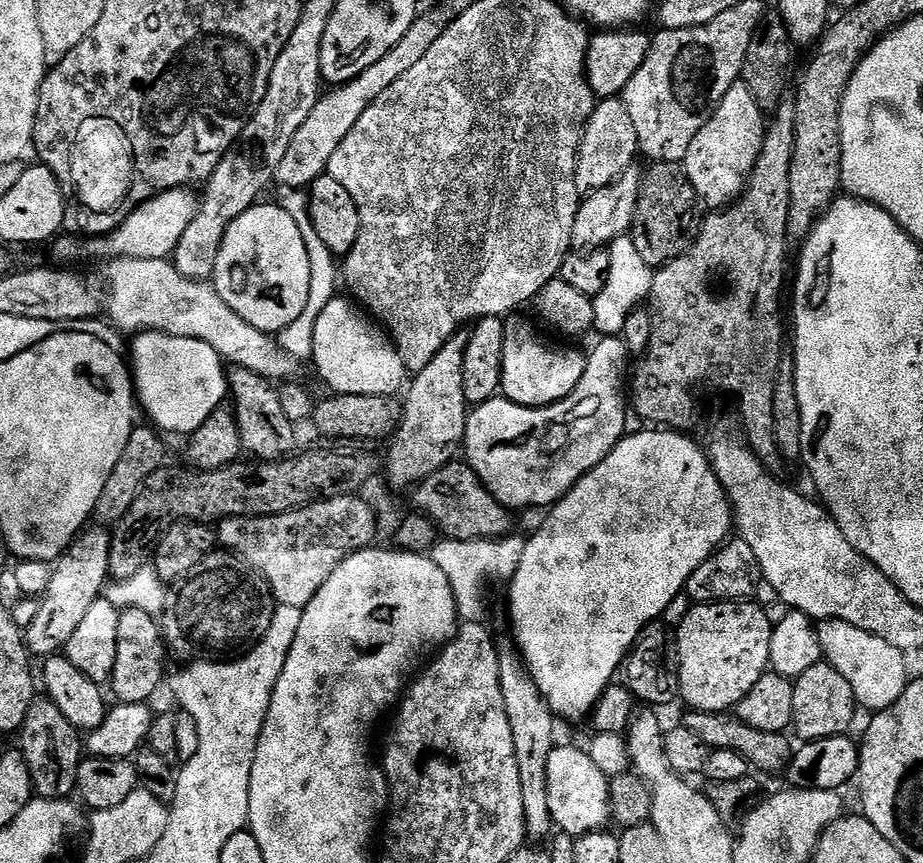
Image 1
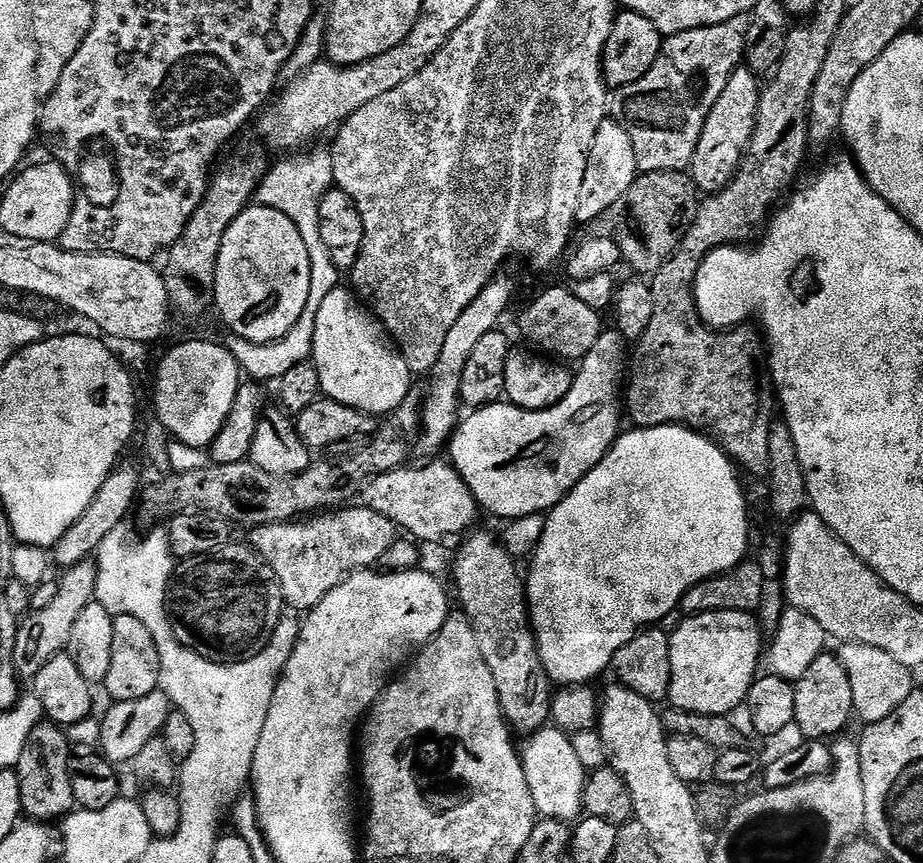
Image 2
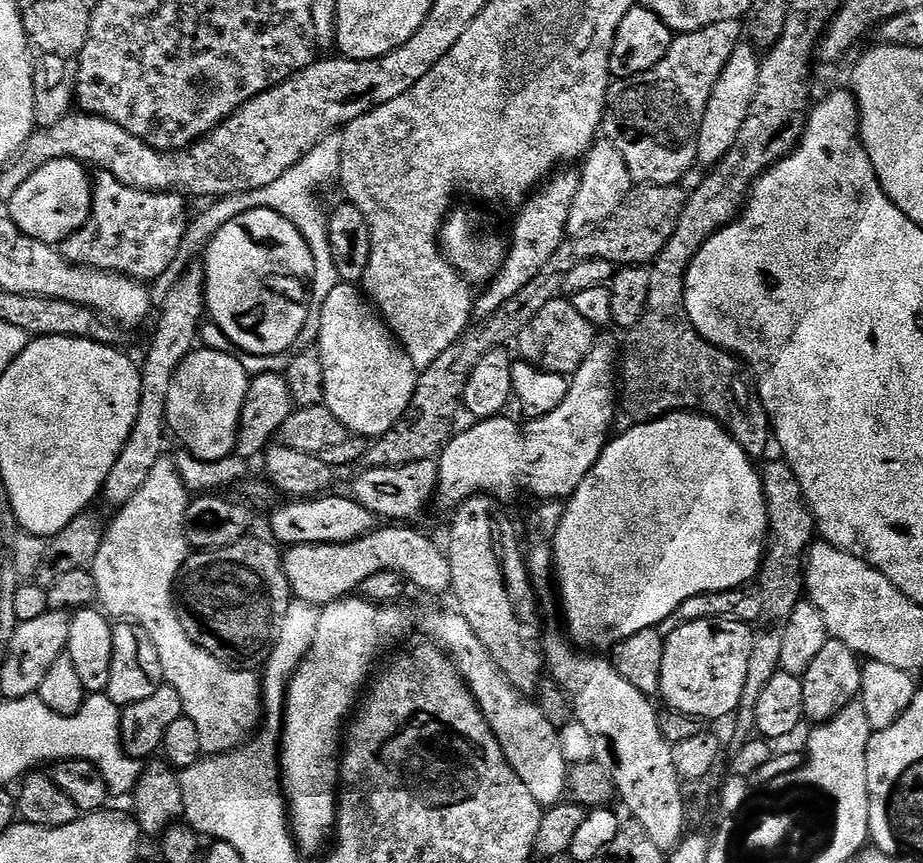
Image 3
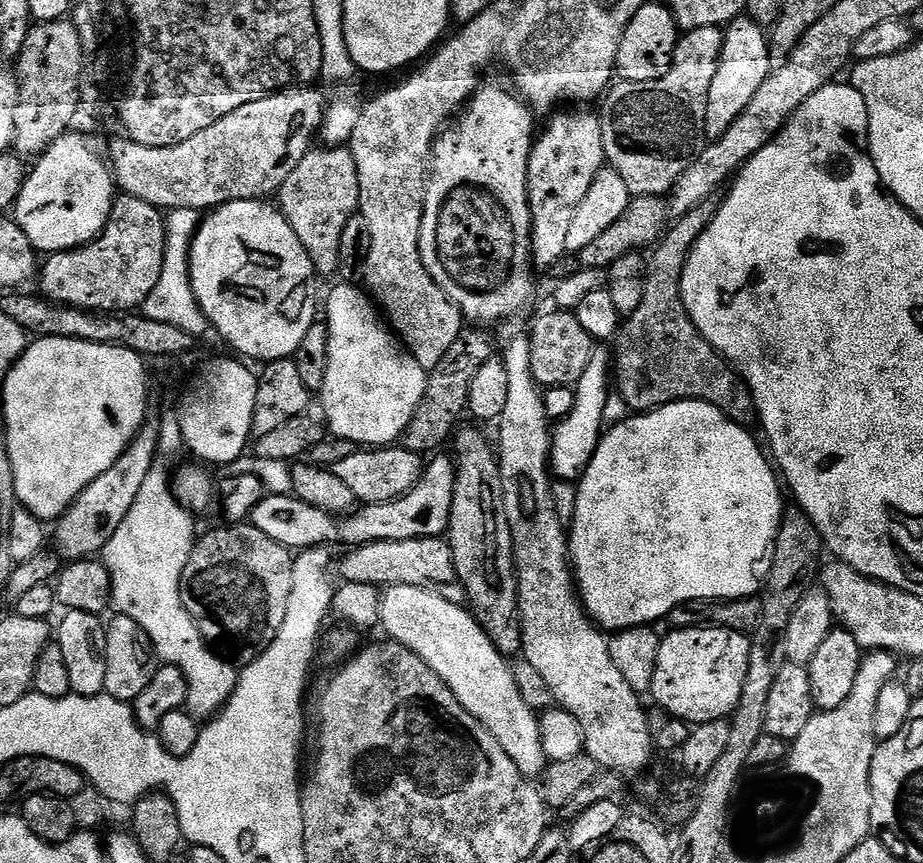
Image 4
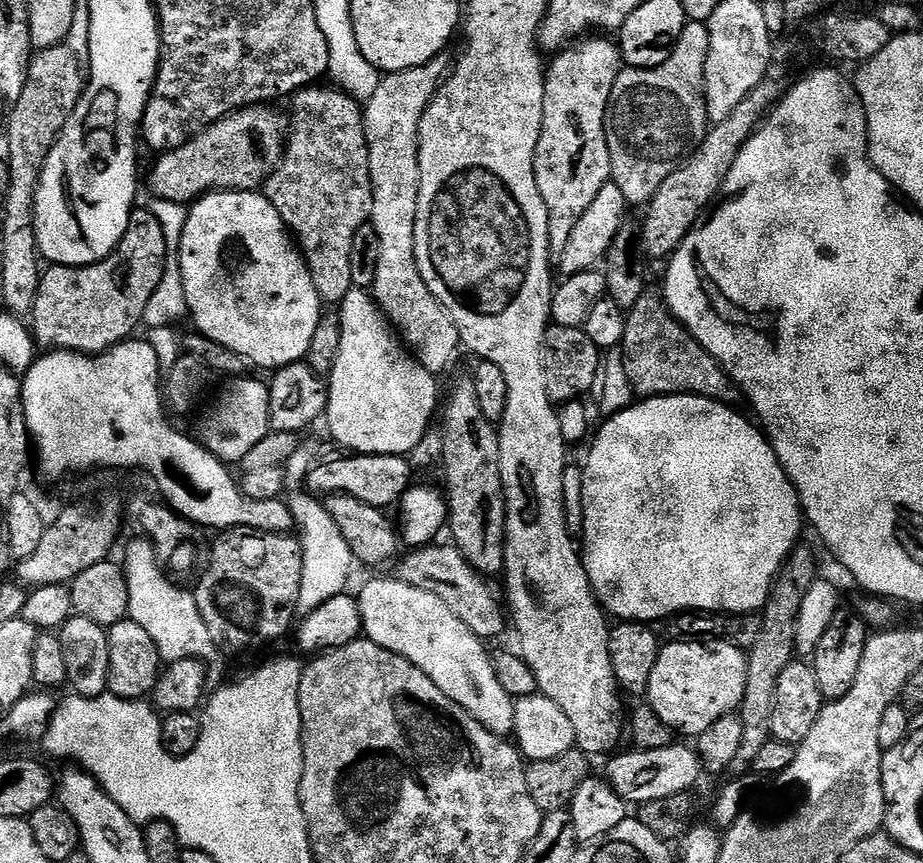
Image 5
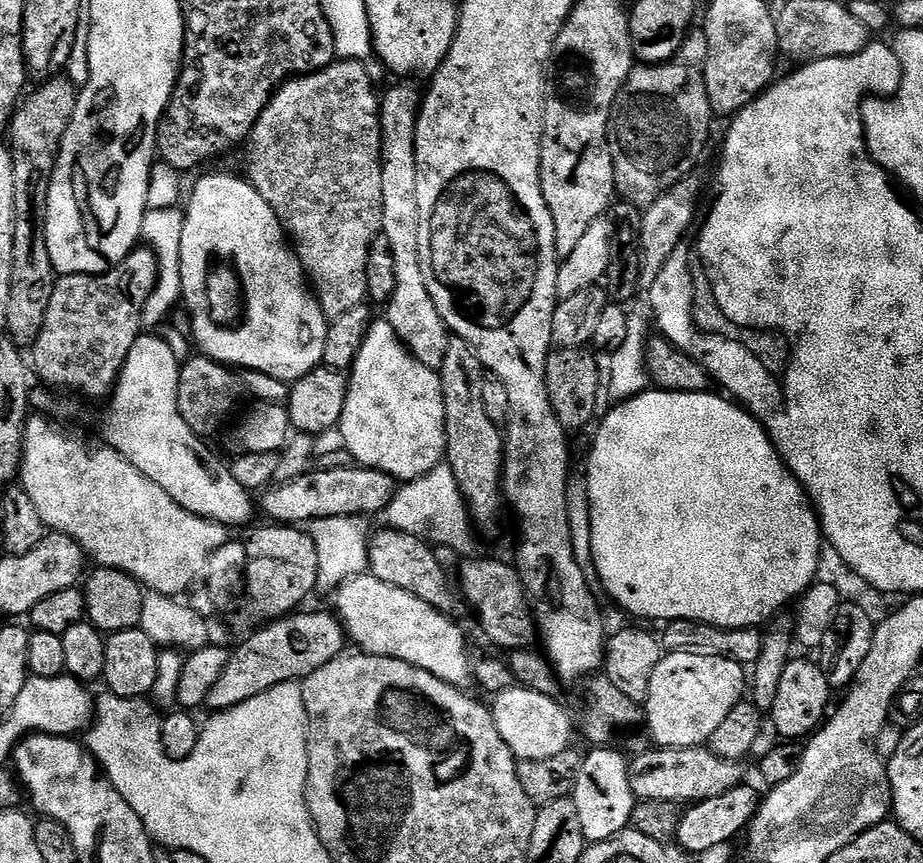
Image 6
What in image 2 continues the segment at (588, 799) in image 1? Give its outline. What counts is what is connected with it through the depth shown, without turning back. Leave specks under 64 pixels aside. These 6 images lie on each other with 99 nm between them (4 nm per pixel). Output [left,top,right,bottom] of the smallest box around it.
[519,726,589,822]

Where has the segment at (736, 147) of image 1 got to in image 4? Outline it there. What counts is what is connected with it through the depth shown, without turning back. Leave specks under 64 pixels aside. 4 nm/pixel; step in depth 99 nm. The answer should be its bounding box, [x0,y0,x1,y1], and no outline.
[704,18,774,141]

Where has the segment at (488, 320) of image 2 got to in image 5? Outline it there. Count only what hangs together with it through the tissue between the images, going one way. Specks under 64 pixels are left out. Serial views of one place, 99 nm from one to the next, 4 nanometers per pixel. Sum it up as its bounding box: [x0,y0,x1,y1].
[534,38,622,258]

